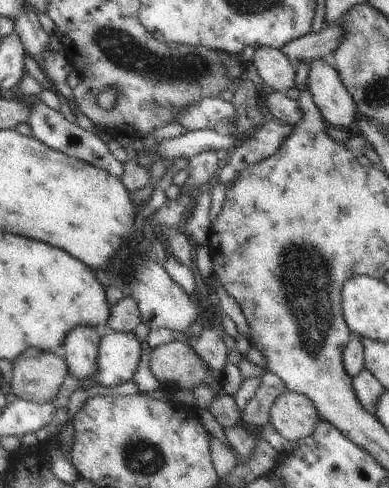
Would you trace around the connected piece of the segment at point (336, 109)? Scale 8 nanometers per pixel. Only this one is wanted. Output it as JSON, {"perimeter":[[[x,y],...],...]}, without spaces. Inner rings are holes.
{"perimeter":[[[314,59],[309,63],[307,87],[324,120],[335,128],[350,126],[357,120],[356,105],[336,69],[324,59]]]}

